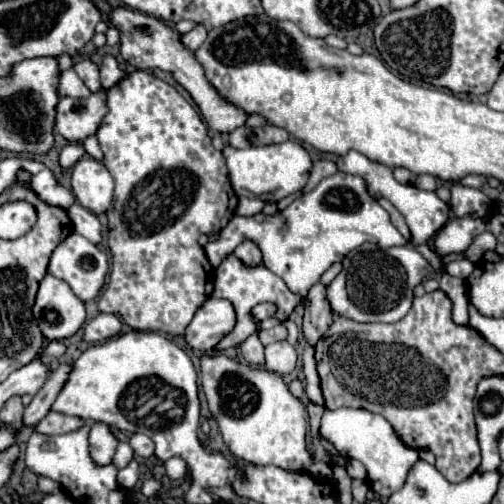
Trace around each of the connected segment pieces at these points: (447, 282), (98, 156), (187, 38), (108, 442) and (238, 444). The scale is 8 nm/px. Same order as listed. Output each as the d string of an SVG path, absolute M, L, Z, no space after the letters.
M449 274L441 276L441 290L449 296L449 300L453 302L453 322L459 326L467 326L469 316L467 316L467 300L469 300L469 292L467 292L467 284L461 278L453 278Z
M89 136L89 138L83 142L83 148L85 148L85 152L91 154L95 160L103 160L103 152L101 152L99 142L97 142L95 136Z
M195 26L191 32L187 32L187 34L183 34L183 42L191 48L191 50L197 50L203 42L205 42L205 38L207 38L207 30L205 30L205 26Z
M93 424L91 426L89 452L91 452L91 458L93 458L93 462L97 466L111 464L113 454L115 454L115 446L117 446L117 440L109 432L109 426L107 424Z
M225 354L217 356L203 356L201 358L201 386L207 396L209 410L213 418L217 420L219 432L227 444L227 448L241 460L251 464L273 464L283 470L291 472L305 472L309 470L311 456L307 452L307 408L301 400L297 400L283 378L275 372L251 368L249 364L241 364L237 360L231 360Z

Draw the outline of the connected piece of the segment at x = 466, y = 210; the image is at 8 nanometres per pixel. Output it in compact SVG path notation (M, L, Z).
M459 182L451 184L451 202L453 204L453 214L455 216L467 216L467 214L475 214L475 216L487 216L491 212L493 202L475 188L467 188Z

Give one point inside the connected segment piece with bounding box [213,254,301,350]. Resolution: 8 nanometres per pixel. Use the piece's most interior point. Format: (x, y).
(246, 287)

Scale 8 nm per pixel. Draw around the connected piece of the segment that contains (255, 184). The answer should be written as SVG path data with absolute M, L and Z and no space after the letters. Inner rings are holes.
M287 140L281 144L271 146L251 146L245 150L225 146L223 156L229 170L229 180L239 198L257 198L263 194L269 194L273 190L285 190L285 192L297 192L305 186L309 170L311 170L311 158L309 152L295 140Z

